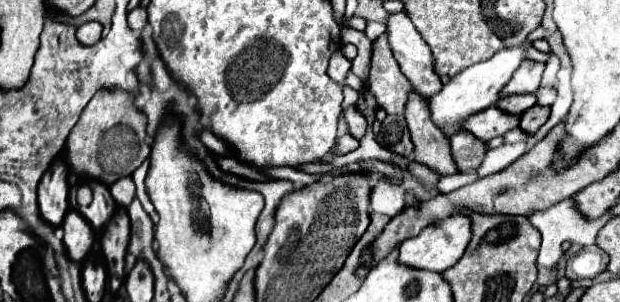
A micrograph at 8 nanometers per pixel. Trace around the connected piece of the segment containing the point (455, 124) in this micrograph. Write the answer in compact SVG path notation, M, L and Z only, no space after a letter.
M524 40L520 46L512 46L508 50L498 50L492 58L478 62L474 66L468 66L466 70L462 70L458 76L454 76L446 86L440 88L440 92L436 92L430 98L430 112L432 112L432 120L434 124L446 134L452 136L456 132L460 132L462 122L474 114L480 112L492 104L498 102L498 94L500 90L508 84L508 80L512 78L514 70L520 66L522 60L526 60L526 46L530 46L530 40Z

